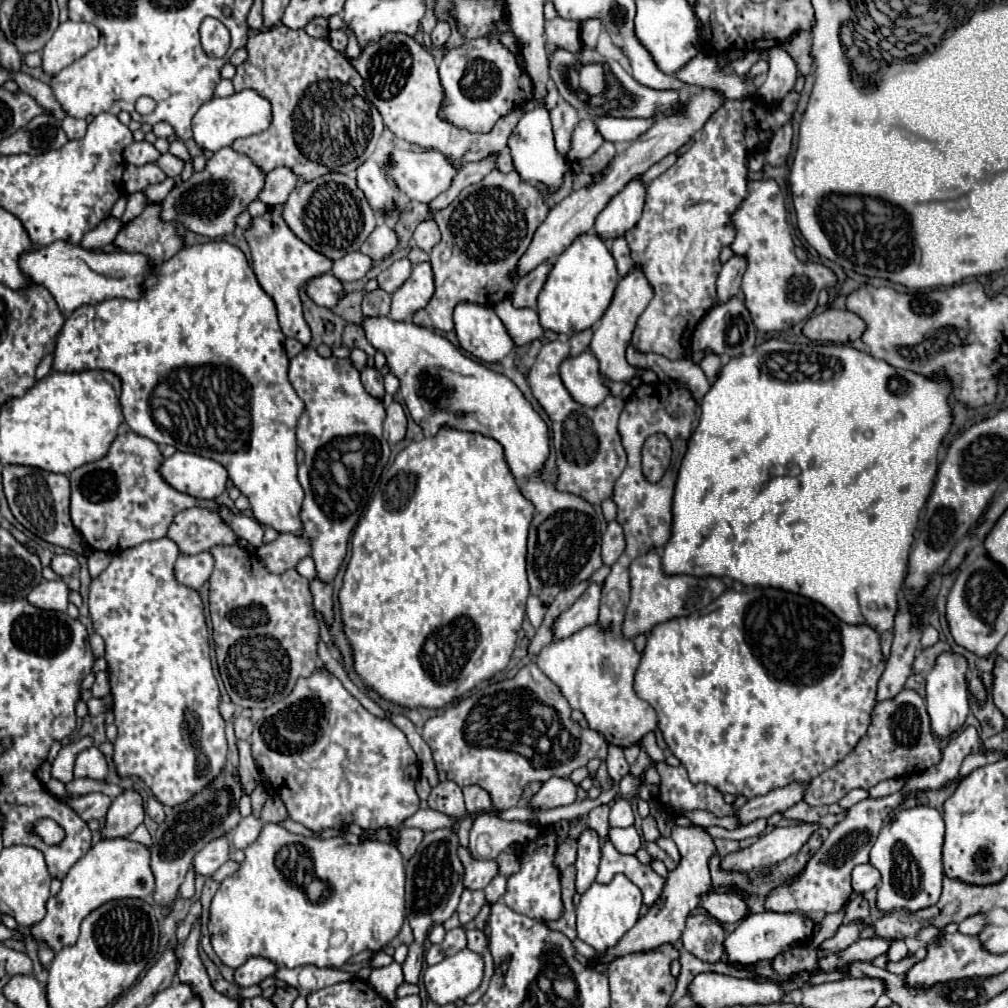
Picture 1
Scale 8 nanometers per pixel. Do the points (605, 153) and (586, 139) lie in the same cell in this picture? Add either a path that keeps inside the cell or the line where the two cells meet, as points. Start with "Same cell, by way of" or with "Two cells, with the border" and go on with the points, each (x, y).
Two cells, with the border (570, 162), (588, 159), (601, 147), (604, 141)

